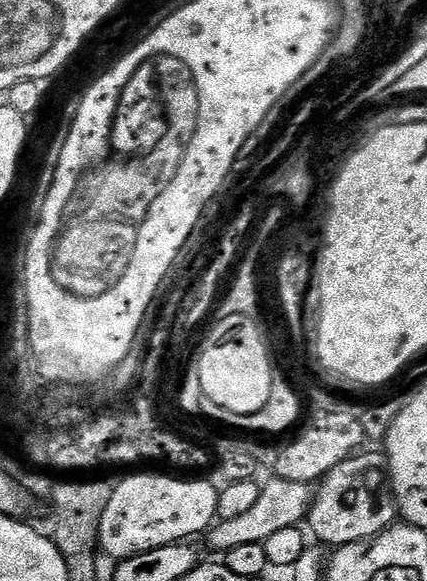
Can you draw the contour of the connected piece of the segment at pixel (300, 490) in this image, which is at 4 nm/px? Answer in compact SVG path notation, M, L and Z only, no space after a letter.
M272 476L271 481L263 481L257 503L250 511L241 514L237 519L225 519L210 530L211 545L220 549L220 554L227 554L233 547L242 547L244 543L261 545L269 535L277 531L285 531L285 527L299 527L306 522L307 512L311 510L313 489L305 483L293 483L280 477Z

